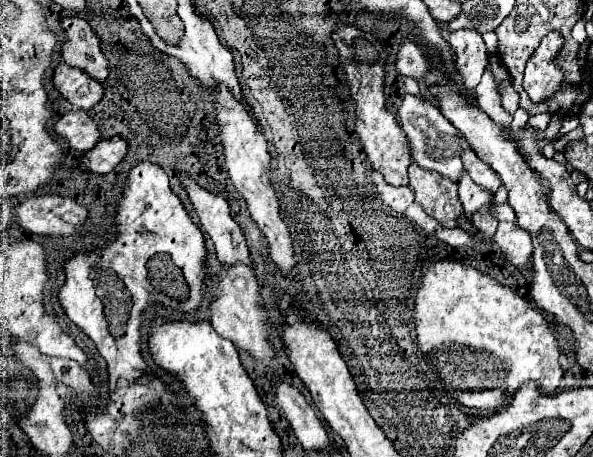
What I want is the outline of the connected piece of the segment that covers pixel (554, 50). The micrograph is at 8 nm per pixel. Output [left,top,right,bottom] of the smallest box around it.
[523,31,565,103]

